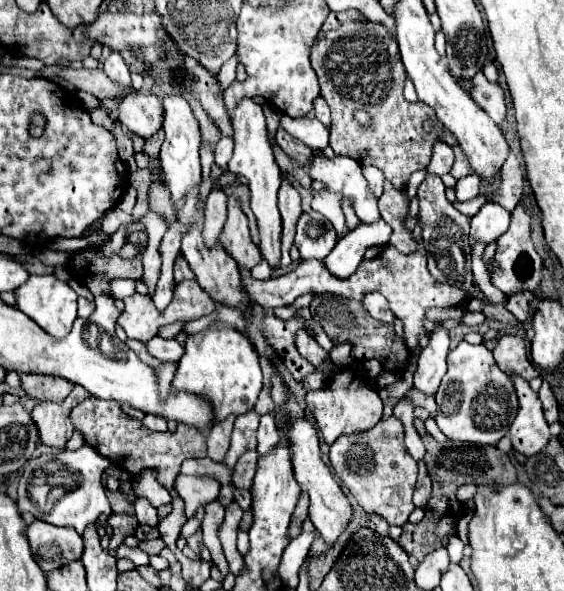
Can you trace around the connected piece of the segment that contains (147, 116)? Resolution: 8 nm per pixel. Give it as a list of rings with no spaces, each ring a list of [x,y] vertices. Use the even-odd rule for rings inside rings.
[[[130,93],[118,101],[120,123],[126,125],[132,133],[148,139],[162,127],[162,103],[156,95]]]

